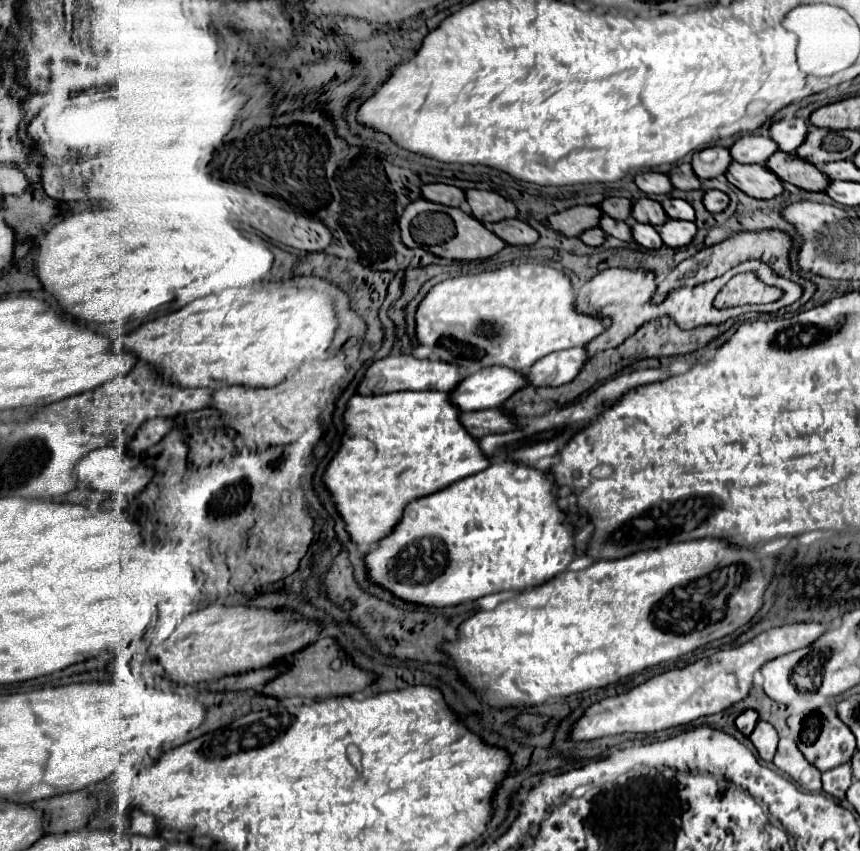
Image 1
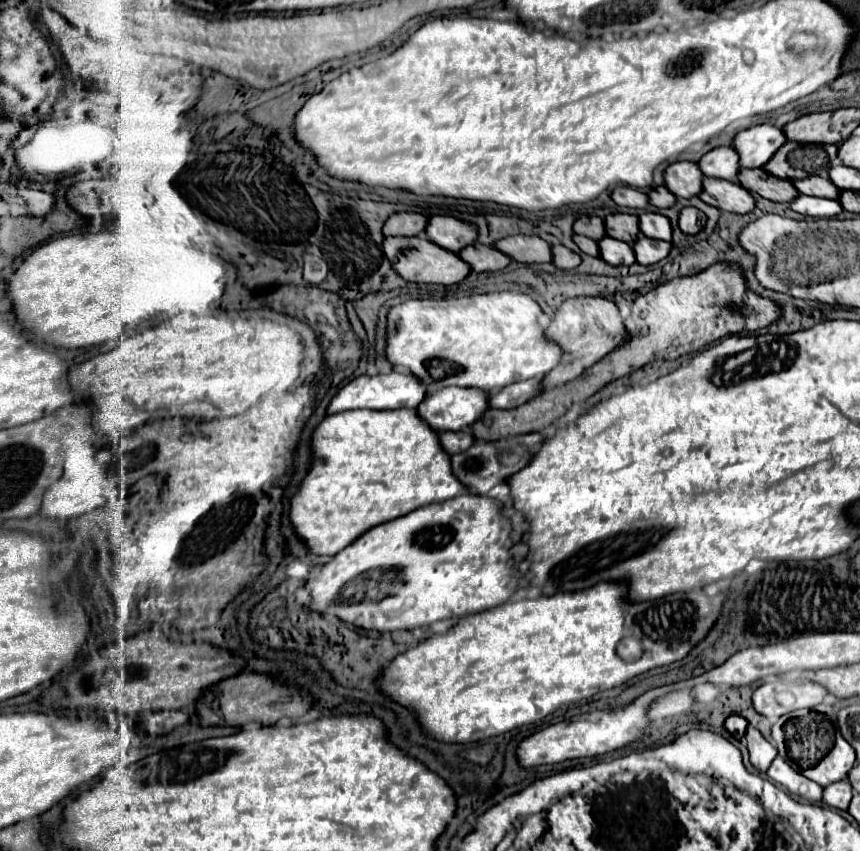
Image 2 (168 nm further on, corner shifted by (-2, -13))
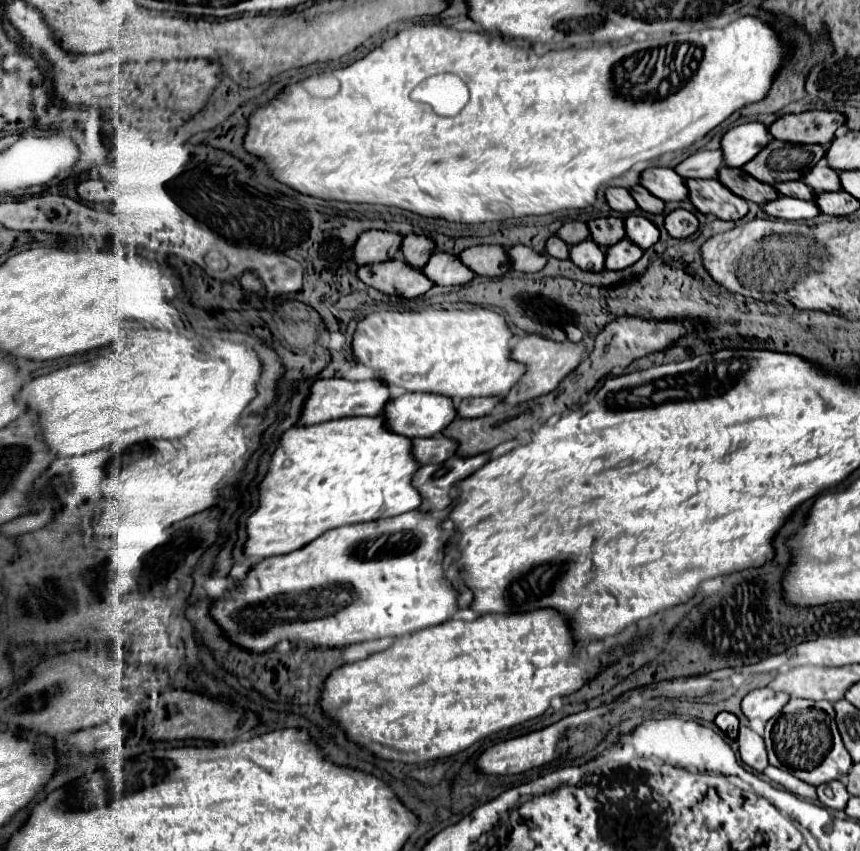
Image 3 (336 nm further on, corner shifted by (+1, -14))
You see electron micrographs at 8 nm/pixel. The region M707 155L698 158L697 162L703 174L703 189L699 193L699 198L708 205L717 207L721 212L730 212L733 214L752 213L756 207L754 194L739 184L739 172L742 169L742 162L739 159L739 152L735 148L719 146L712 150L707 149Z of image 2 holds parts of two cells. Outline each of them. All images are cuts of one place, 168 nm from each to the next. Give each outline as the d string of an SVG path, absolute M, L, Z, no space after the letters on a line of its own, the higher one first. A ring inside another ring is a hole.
M719 146L712 150L707 149L707 155L698 158L697 162L703 174L710 178L739 183L739 172L742 169L742 162L739 159L739 152L735 148Z
M703 178L703 189L699 198L721 212L733 214L752 213L756 207L754 194L739 183L731 183L717 178Z

